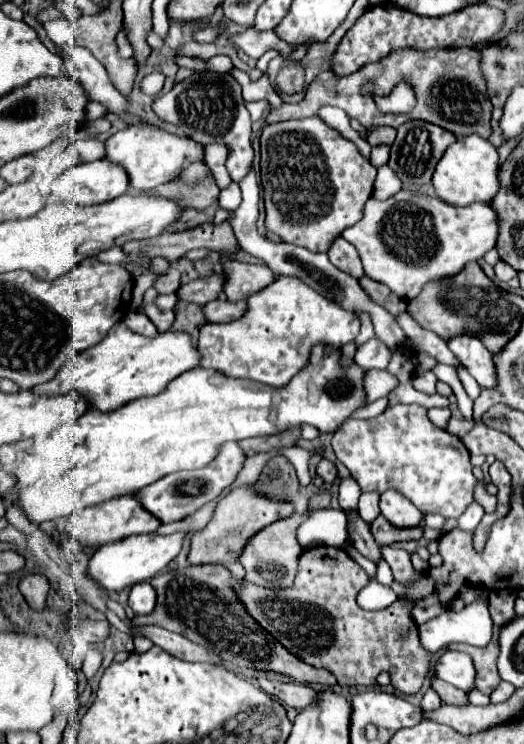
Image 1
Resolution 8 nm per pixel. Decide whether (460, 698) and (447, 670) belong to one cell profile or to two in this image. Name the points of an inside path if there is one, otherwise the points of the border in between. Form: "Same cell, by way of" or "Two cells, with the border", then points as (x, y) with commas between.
Two cells, with the border (432, 676), (438, 677), (440, 680), (444, 680), (444, 682), (449, 682), (456, 686), (456, 688), (467, 692)

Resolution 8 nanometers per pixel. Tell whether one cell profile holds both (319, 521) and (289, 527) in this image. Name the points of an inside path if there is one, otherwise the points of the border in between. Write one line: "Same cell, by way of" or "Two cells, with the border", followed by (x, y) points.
Two cells, with the border (303, 547), (301, 547), (301, 544), (299, 543), (297, 537), (297, 533), (301, 530), (303, 523), (314, 512), (331, 508)

